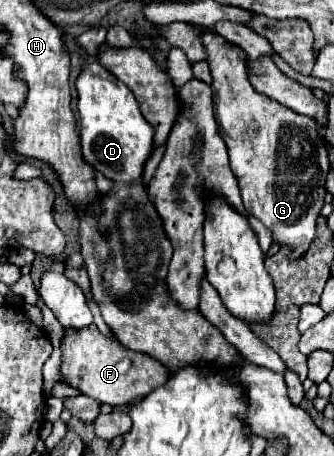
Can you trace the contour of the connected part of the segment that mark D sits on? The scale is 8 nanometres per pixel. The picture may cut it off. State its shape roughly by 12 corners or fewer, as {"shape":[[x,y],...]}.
{"shape":[[97,59],[75,81],[81,153],[135,181],[153,127]]}

